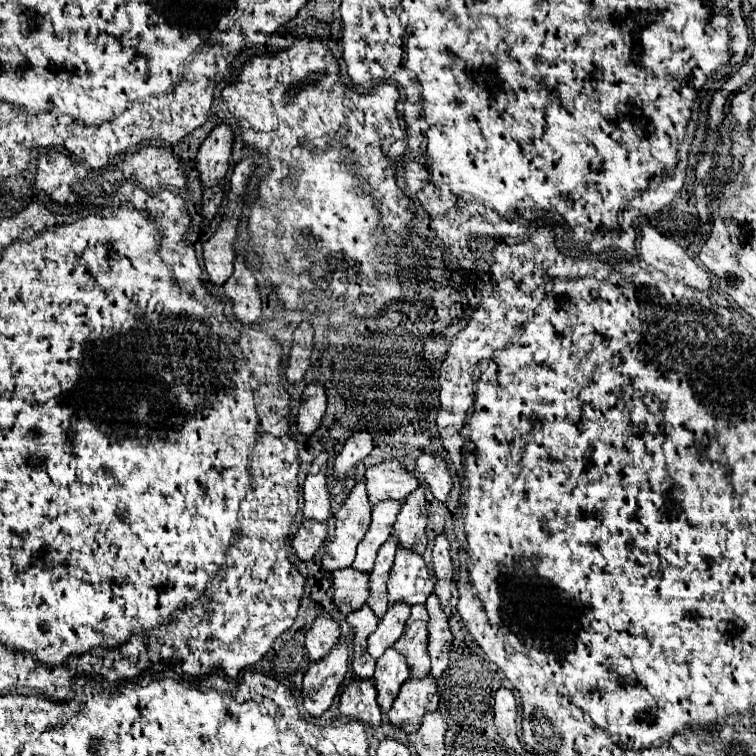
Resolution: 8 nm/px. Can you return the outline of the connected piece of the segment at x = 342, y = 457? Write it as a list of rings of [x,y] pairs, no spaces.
[[[354,432],[352,438],[344,444],[342,452],[334,460],[334,478],[340,482],[348,478],[348,472],[366,458],[374,448],[374,440],[368,432]]]

